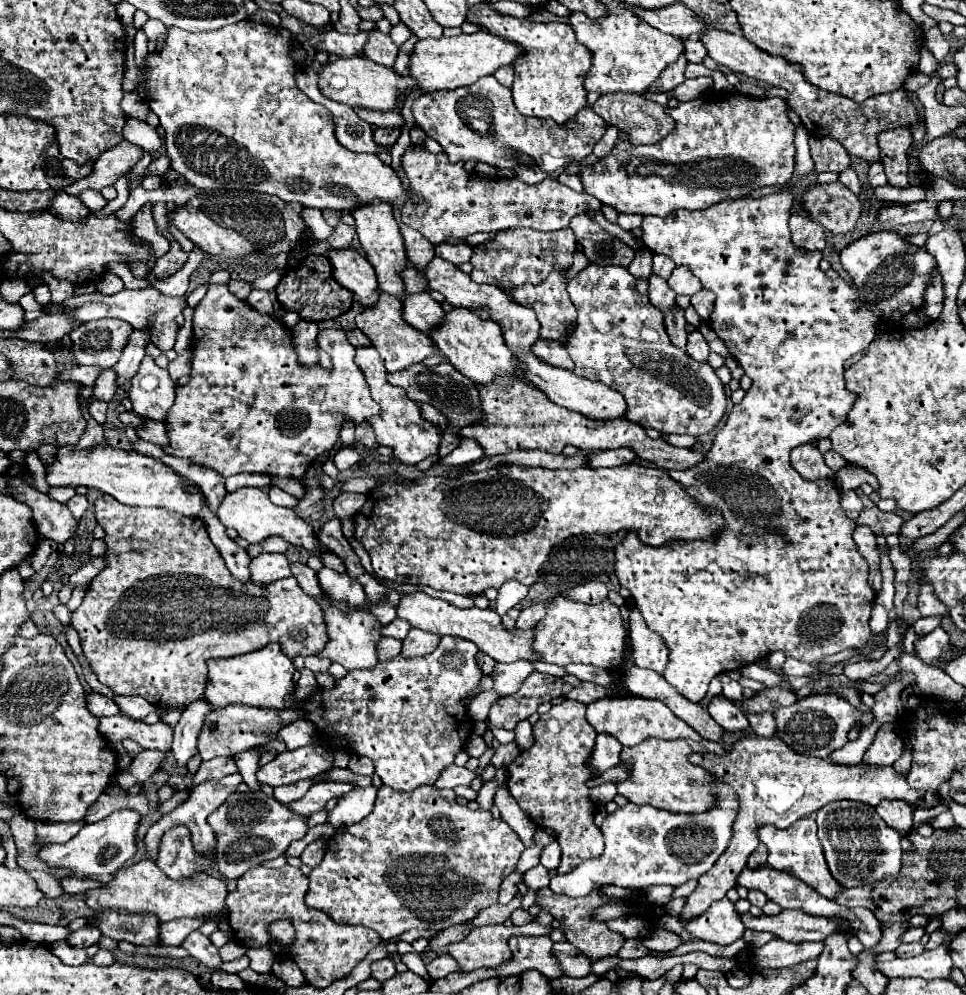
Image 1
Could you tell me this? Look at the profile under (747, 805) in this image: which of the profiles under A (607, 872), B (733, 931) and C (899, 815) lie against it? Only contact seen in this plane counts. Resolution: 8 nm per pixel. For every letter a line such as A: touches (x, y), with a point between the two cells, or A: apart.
A: touches (731, 825)
B: touches (704, 910)
C: touches (893, 799)

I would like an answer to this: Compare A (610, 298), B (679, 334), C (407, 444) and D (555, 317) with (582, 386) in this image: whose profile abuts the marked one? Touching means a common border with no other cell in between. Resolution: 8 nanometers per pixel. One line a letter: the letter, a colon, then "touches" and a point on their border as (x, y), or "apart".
A: touches (607, 386)
B: apart
C: apart
D: apart

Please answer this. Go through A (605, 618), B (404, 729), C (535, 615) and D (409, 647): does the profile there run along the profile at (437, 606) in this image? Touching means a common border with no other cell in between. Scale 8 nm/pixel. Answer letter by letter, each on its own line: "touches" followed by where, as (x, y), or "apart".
A: touches (531, 646)
B: touches (462, 638)
C: touches (523, 630)
D: touches (426, 631)

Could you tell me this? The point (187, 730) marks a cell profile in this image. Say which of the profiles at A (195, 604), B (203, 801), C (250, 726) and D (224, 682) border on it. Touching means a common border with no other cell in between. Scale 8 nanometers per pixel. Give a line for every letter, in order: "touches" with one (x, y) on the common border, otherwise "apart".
A: touches (194, 700)
B: apart
C: touches (200, 730)
D: touches (208, 702)

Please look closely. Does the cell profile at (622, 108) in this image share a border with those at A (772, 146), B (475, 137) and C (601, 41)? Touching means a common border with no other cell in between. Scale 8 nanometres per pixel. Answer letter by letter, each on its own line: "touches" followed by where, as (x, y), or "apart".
A: touches (657, 139)
B: touches (599, 116)
C: touches (622, 93)

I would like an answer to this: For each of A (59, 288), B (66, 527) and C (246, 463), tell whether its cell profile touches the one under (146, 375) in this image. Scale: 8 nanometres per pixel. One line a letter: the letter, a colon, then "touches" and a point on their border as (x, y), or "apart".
A: apart
B: apart
C: touches (172, 406)

